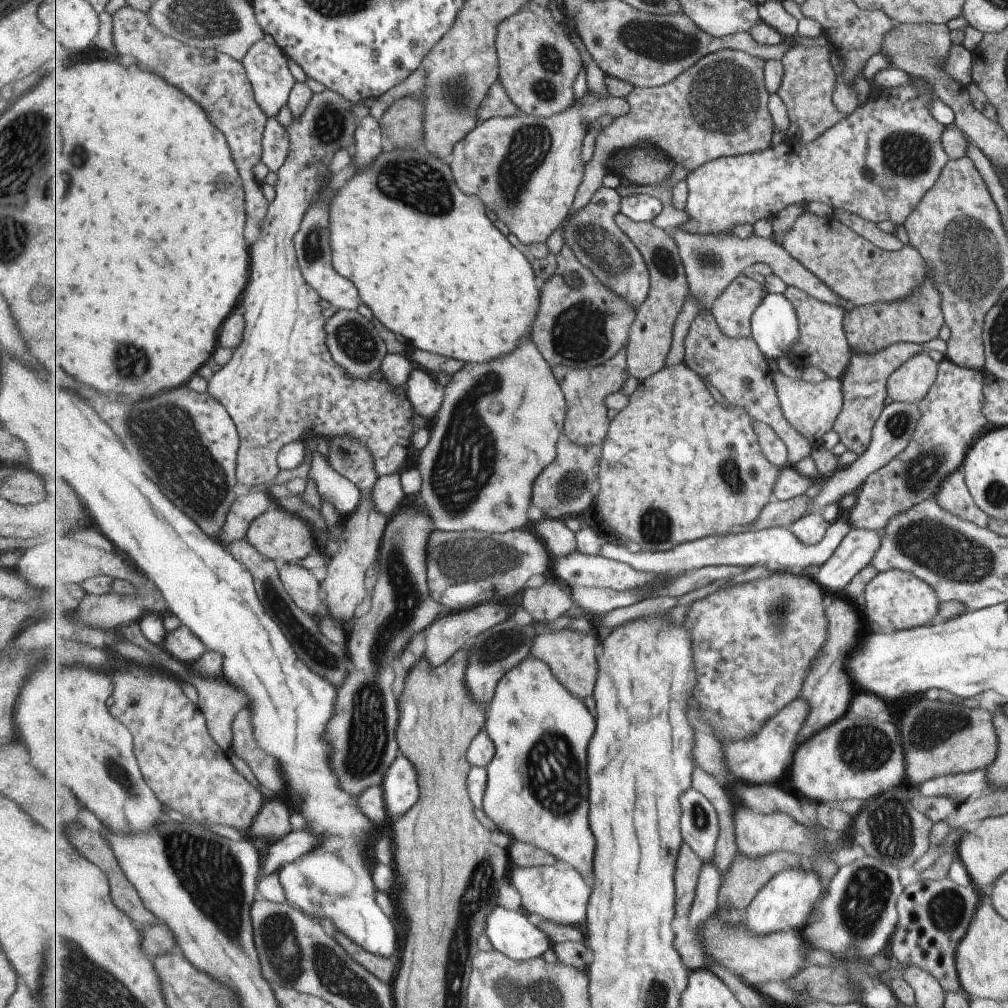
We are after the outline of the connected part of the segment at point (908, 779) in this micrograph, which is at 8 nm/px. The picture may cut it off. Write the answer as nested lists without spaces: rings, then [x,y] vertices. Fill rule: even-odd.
[[[925,698],[913,702],[903,712],[899,740],[904,755],[905,785],[921,785],[937,776],[981,770],[990,766],[997,756],[997,732],[989,712],[954,702],[933,704]]]

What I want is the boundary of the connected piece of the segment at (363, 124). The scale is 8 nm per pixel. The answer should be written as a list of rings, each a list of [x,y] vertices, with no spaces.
[[[367,116],[358,121],[355,134],[356,168],[365,170],[375,162],[375,158],[381,154],[381,125],[377,122],[378,117]]]

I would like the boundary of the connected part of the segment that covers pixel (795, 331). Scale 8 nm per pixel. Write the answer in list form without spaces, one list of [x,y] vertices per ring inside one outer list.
[[[785,293],[768,294],[761,306],[755,310],[751,320],[751,332],[760,350],[767,359],[781,359],[789,354],[791,346],[799,340],[799,320],[797,310],[785,298]]]

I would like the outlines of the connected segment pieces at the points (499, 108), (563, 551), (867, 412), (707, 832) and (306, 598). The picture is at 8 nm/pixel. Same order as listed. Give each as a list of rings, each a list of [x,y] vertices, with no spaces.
[[[498,79],[487,92],[481,108],[479,108],[479,124],[491,120],[494,117],[513,117],[520,114],[520,109],[507,94],[503,82]]]
[[[538,515],[534,525],[539,537],[545,544],[552,558],[565,558],[577,552],[577,538],[573,530],[569,530],[560,518],[549,515]]]
[[[897,342],[897,344],[891,344],[879,352],[873,352],[873,354],[859,354],[859,352],[850,352],[852,355],[849,358],[848,365],[845,366],[844,373],[840,377],[840,389],[843,391],[843,409],[840,411],[839,417],[836,419],[835,425],[832,427],[832,431],[837,434],[838,442],[840,442],[845,449],[849,452],[853,452],[857,457],[864,454],[868,450],[868,446],[871,444],[872,430],[875,427],[875,423],[878,420],[881,410],[884,408],[883,402],[885,402],[886,394],[886,381],[891,372],[895,371],[911,356],[922,352],[921,346],[916,343],[909,342]]]
[[[694,787],[681,796],[681,805],[684,842],[695,850],[703,864],[714,862],[721,825],[717,808]]]
[[[296,562],[282,564],[279,570],[283,585],[295,604],[313,617],[324,615],[325,598],[317,576]]]

